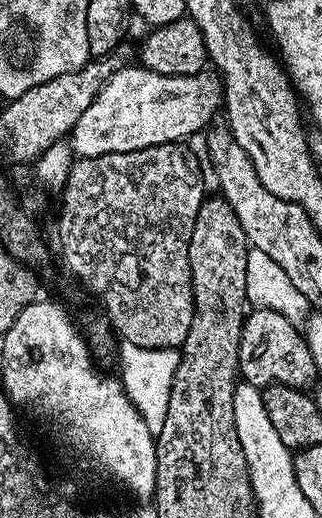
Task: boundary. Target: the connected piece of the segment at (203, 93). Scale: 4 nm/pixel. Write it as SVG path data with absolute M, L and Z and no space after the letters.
M139 64L122 66L102 87L71 131L72 153L77 158L98 158L104 154L142 150L159 143L178 143L203 129L224 103L224 85L218 73L211 70L196 74L157 73Z

